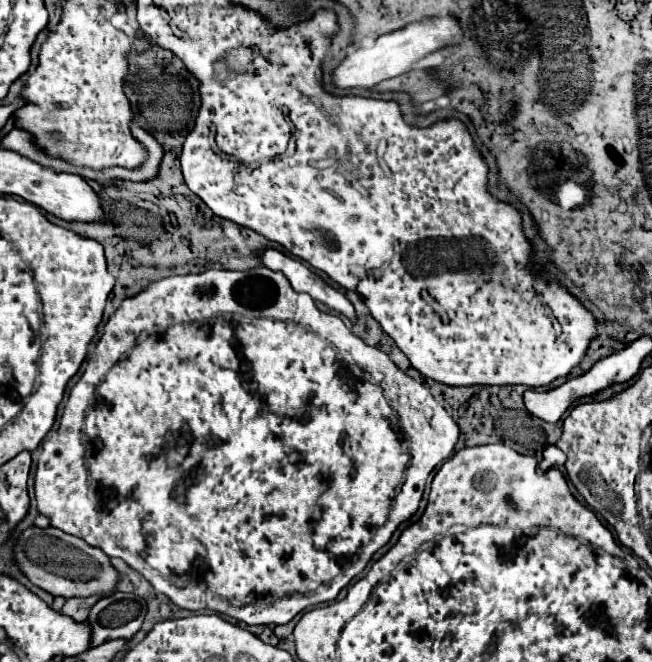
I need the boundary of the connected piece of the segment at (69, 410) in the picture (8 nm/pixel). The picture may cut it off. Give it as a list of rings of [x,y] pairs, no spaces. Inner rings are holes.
[[[265,266],[245,272],[205,270],[151,282],[139,294],[125,298],[107,320],[103,336],[89,354],[83,376],[69,392],[57,434],[49,434],[41,446],[35,472],[35,500],[37,510],[51,520],[51,526],[85,540],[89,546],[103,550],[109,558],[121,558],[179,608],[209,608],[245,624],[285,624],[307,606],[335,600],[337,594],[363,572],[371,556],[417,512],[429,474],[437,464],[453,456],[457,438],[459,426],[419,380],[399,370],[385,352],[367,346],[339,316],[321,312],[309,294],[295,292],[283,274]],[[305,438],[315,444],[309,452],[303,452]],[[87,476],[97,482],[95,496],[87,490]]]

